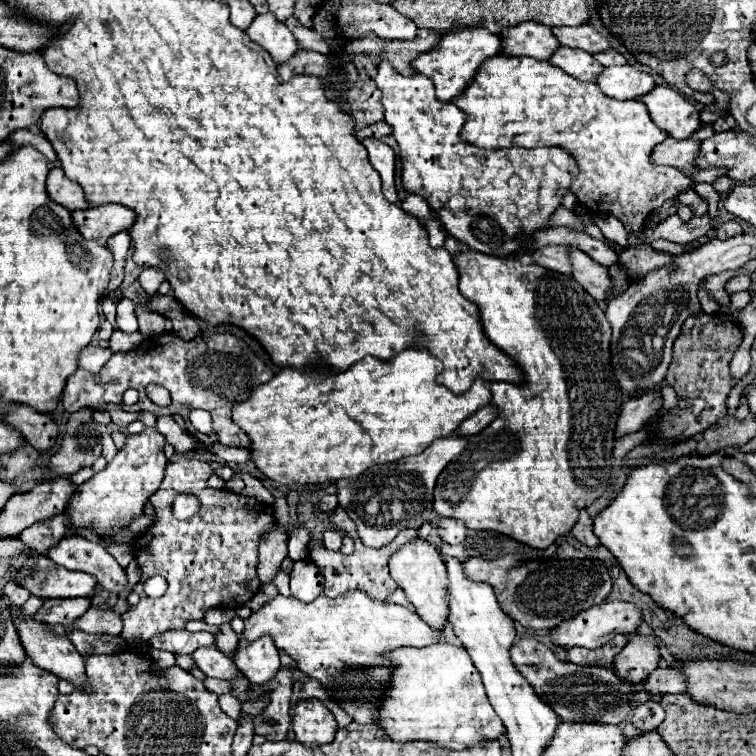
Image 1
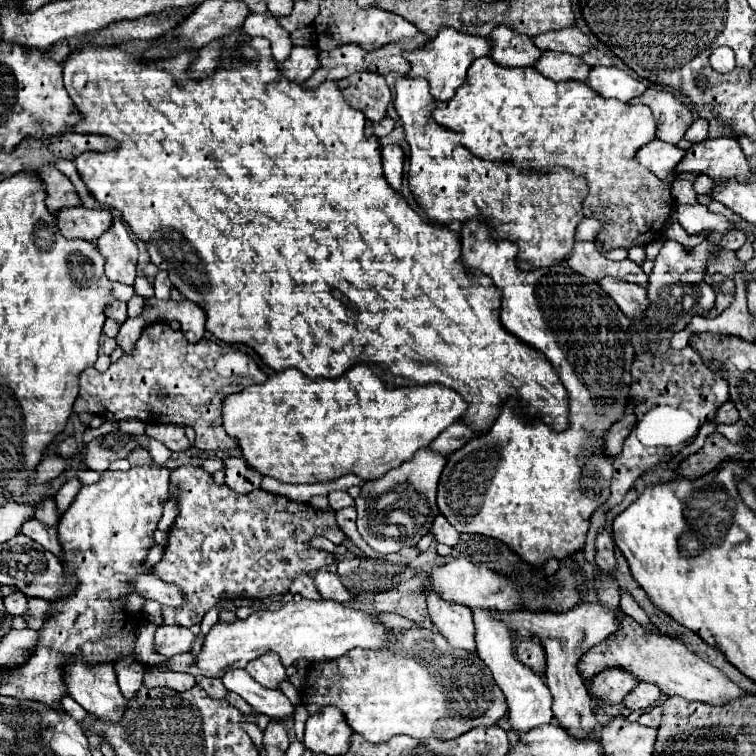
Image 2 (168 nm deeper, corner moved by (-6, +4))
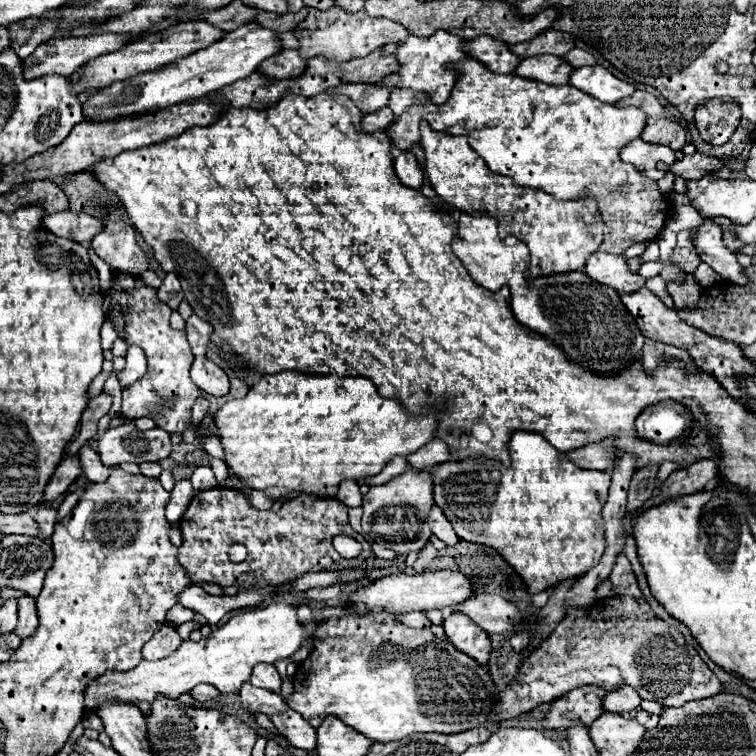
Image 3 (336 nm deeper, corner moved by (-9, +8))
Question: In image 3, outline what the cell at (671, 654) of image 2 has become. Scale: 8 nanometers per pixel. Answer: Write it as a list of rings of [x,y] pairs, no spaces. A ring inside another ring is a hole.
[[[611,596],[611,598],[597,600],[591,608],[571,610],[559,622],[559,626],[551,632],[551,636],[547,640],[543,640],[531,652],[531,656],[523,662],[523,666],[519,668],[519,672],[511,680],[511,684],[499,692],[499,700],[491,712],[497,718],[489,718],[485,726],[491,728],[491,726],[499,724],[501,720],[517,718],[525,712],[531,712],[539,704],[561,698],[563,694],[567,694],[579,686],[599,686],[607,692],[613,692],[625,684],[635,688],[643,700],[655,700],[663,706],[681,706],[685,702],[709,698],[709,696],[715,696],[721,692],[721,684],[719,684],[717,676],[705,666],[705,662],[697,654],[697,650],[685,642],[685,638],[679,630],[675,630],[673,626],[663,622],[659,616],[655,616],[655,612],[647,604],[647,600],[643,600],[643,598],[635,600],[633,596]]]

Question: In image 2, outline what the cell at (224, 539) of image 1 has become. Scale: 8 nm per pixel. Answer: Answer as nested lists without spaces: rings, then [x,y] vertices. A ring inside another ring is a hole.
[[[184,464],[184,466],[178,466],[178,468],[172,470],[172,474],[170,474],[170,498],[176,500],[180,512],[178,512],[178,516],[176,516],[176,524],[174,524],[174,526],[170,528],[170,532],[168,532],[168,544],[166,544],[166,548],[164,548],[162,560],[154,566],[154,574],[156,574],[160,580],[168,582],[168,584],[180,586],[182,592],[184,592],[186,604],[178,606],[178,608],[174,608],[174,606],[162,606],[162,620],[164,620],[164,624],[178,624],[178,626],[190,628],[192,624],[198,624],[198,622],[204,618],[204,614],[206,614],[212,606],[216,606],[220,600],[234,600],[234,598],[270,598],[270,596],[276,596],[276,594],[286,594],[288,588],[290,588],[290,582],[292,582],[292,578],[294,578],[296,574],[300,574],[300,572],[310,574],[310,572],[320,570],[322,566],[334,562],[334,556],[332,556],[330,552],[320,552],[320,550],[314,550],[314,548],[308,546],[308,538],[310,538],[310,536],[314,536],[314,534],[324,534],[324,536],[326,536],[328,540],[332,540],[334,544],[342,544],[342,542],[346,540],[344,532],[336,526],[334,510],[332,510],[332,508],[330,508],[330,510],[316,510],[316,508],[312,508],[310,504],[300,504],[300,502],[294,502],[294,500],[288,500],[288,498],[284,498],[284,496],[276,496],[276,494],[264,492],[264,490],[254,490],[254,492],[248,492],[248,494],[240,494],[240,492],[236,492],[236,490],[232,490],[232,488],[228,488],[228,486],[218,486],[218,484],[212,480],[212,474],[208,474],[204,468],[192,466],[192,464]]]

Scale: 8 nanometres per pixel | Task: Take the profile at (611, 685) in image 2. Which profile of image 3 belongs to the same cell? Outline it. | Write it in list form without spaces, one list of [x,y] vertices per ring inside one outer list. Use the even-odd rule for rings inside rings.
[[[589,686],[567,692],[565,696],[561,696],[551,704],[549,712],[541,720],[541,728],[555,730],[559,732],[561,738],[567,738],[567,728],[571,728],[573,724],[589,726],[603,714],[601,702],[605,694],[607,692],[603,692],[603,688],[589,688]]]

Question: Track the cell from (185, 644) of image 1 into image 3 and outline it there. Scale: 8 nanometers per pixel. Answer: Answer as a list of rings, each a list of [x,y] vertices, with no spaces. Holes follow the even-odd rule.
[[[165,624],[161,630],[155,632],[155,636],[143,646],[143,660],[159,660],[169,656],[171,652],[175,652],[175,648],[179,648],[181,644],[181,636],[177,634],[177,630],[171,624]]]

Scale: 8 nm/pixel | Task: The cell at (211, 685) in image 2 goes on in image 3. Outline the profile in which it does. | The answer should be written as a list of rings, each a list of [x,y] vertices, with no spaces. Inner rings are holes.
[[[199,684],[195,686],[191,692],[189,692],[197,702],[207,702],[207,700],[213,700],[219,696],[219,690],[211,688],[211,684]]]

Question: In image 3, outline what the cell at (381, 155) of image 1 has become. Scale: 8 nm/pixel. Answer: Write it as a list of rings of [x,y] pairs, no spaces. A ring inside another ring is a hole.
[[[397,152],[397,156],[395,156],[395,172],[397,172],[399,180],[409,188],[419,190],[423,186],[423,172],[421,172],[413,152]]]

